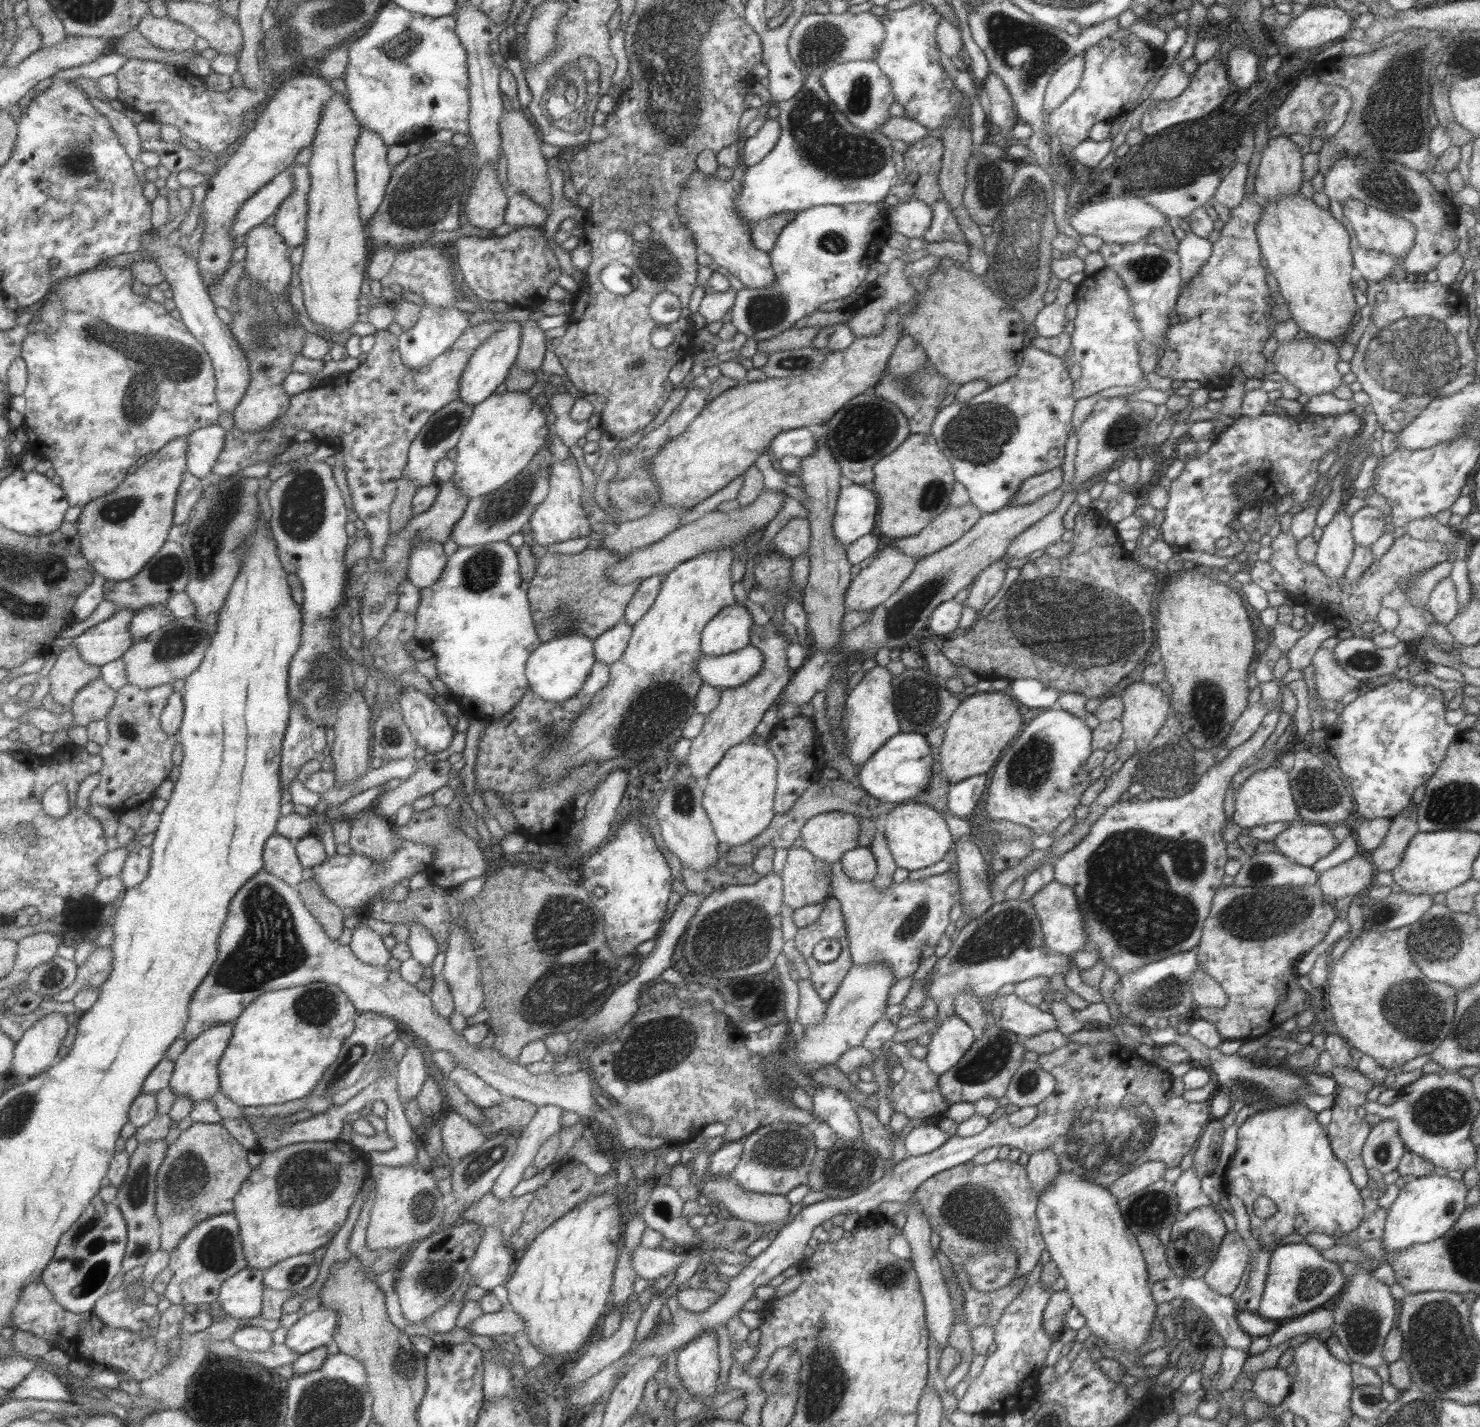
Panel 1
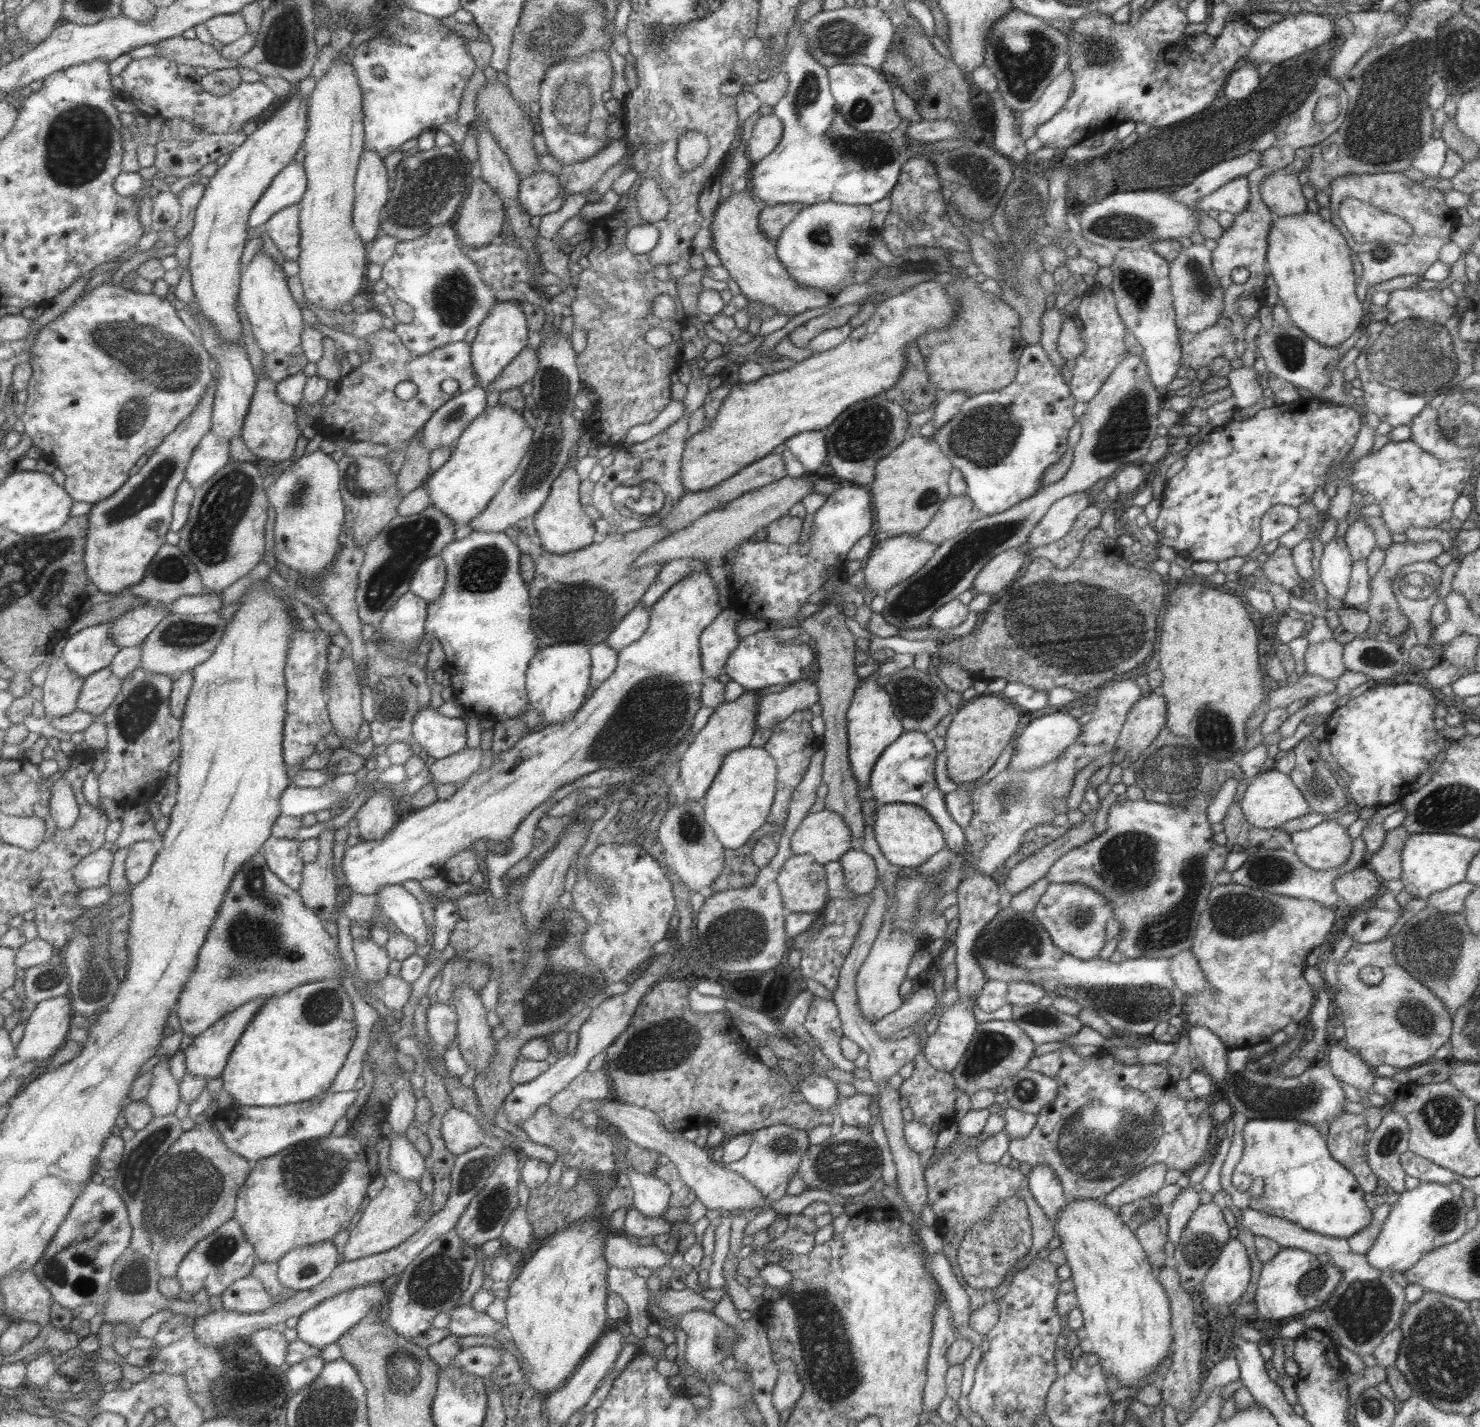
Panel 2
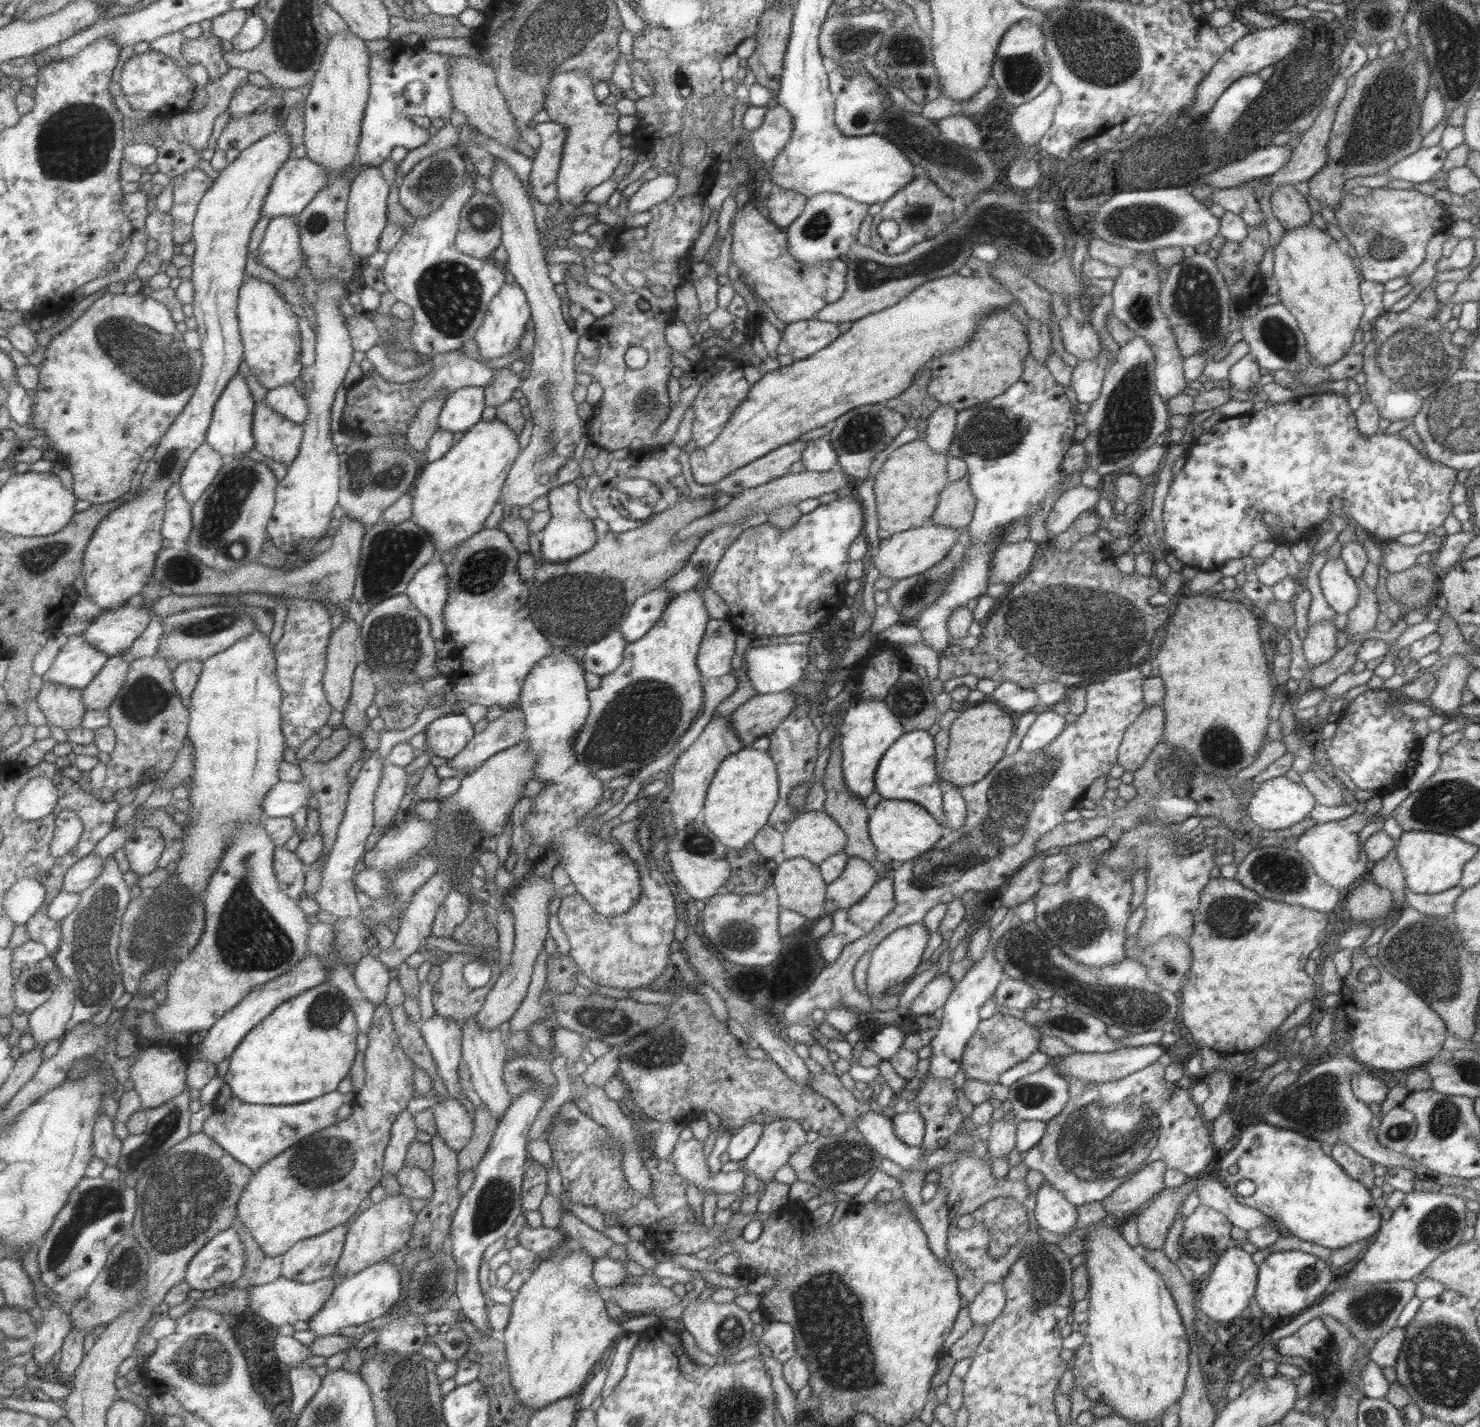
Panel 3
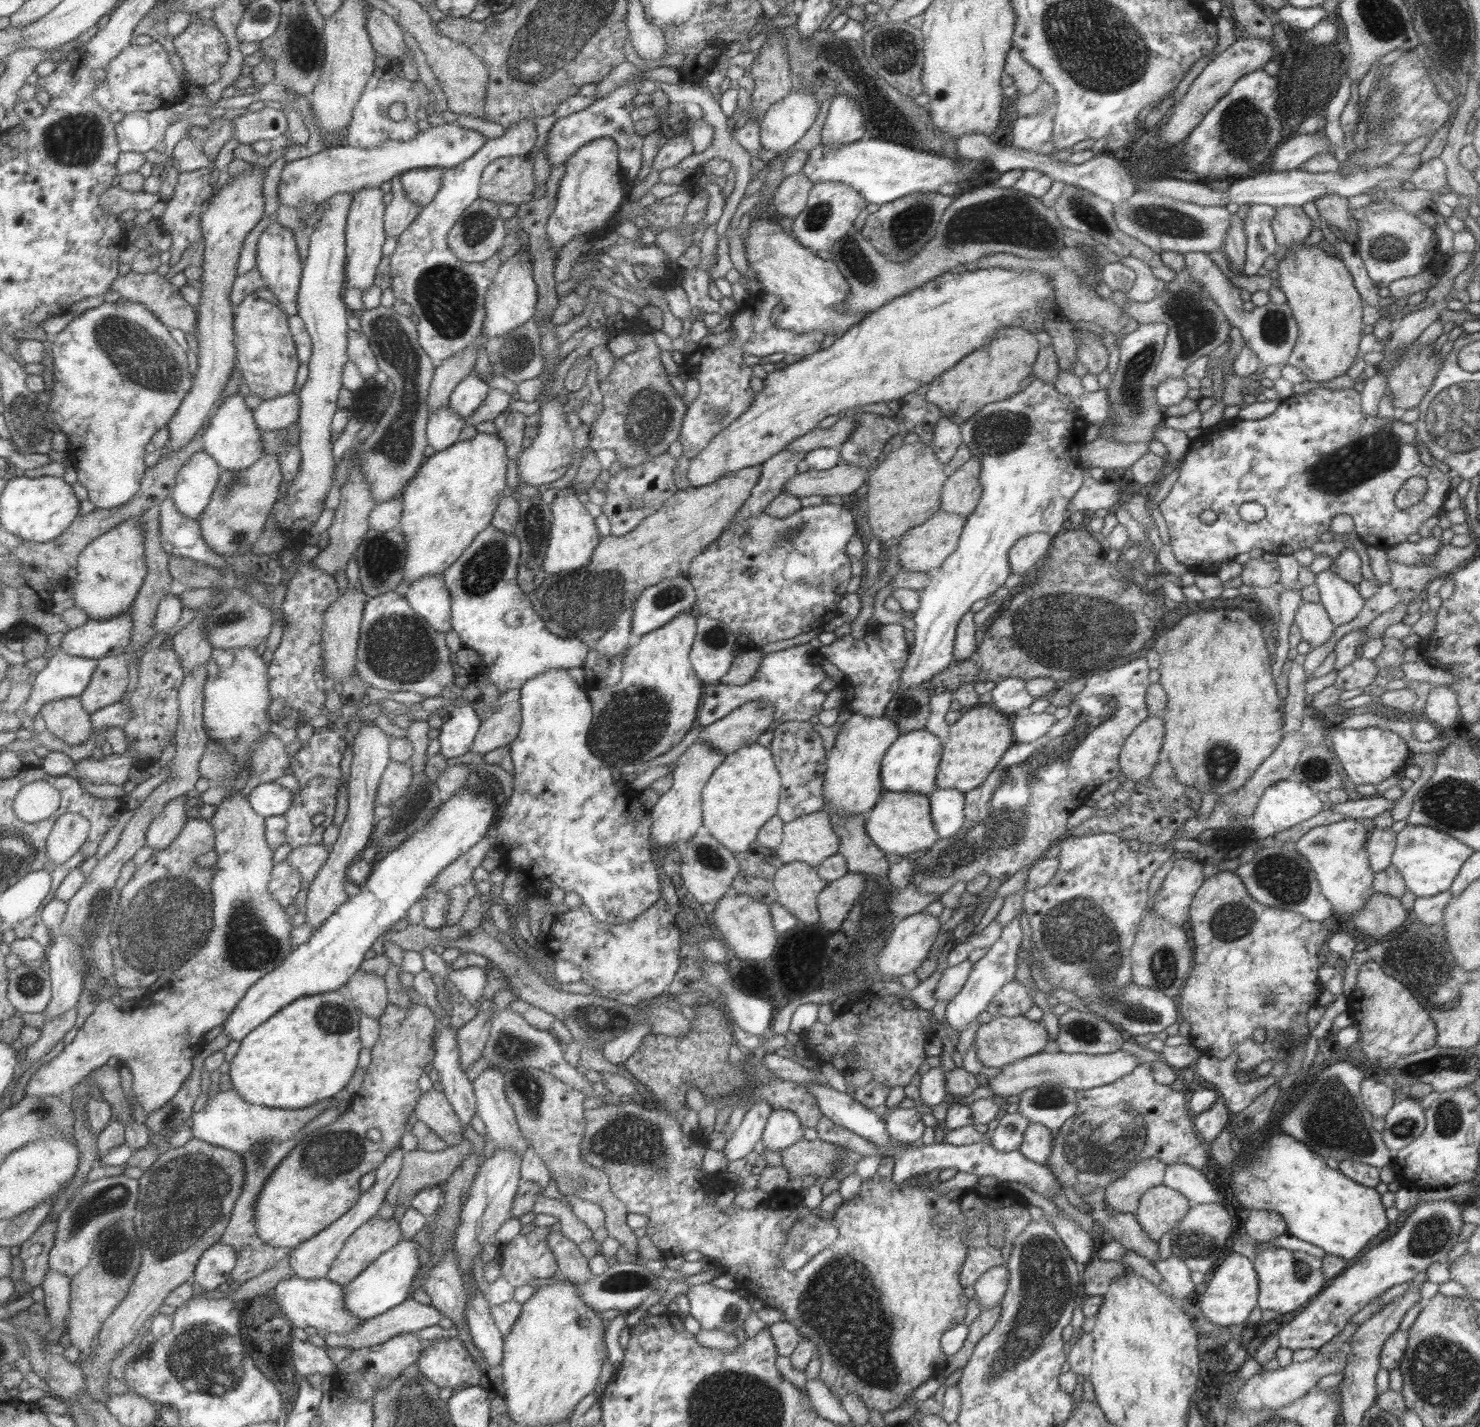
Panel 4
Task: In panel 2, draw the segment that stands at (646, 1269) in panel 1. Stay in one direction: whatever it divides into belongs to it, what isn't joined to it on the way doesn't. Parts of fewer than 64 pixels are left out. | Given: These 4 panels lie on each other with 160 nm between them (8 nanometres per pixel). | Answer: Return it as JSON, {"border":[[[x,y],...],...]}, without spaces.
{"border":[[[621,1234],[606,1235],[604,1257],[608,1266],[629,1268],[645,1266],[654,1271],[667,1262],[667,1257],[655,1245],[639,1246]]]}

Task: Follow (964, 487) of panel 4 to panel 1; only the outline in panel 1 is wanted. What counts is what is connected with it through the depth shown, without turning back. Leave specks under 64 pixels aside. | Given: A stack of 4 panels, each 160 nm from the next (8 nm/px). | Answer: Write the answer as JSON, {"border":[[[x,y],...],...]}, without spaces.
{"border":[[[970,502],[957,507],[948,505],[918,534],[897,538],[893,547],[907,557],[921,559],[957,541],[981,516],[981,511]]]}

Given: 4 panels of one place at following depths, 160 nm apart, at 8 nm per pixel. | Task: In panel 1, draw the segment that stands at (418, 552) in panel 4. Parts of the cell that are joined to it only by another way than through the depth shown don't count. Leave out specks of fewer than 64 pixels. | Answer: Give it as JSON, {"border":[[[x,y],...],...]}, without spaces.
{"border":[[[506,391],[500,394],[493,393],[473,406],[472,413],[460,434],[460,440],[456,444],[455,470],[451,476],[456,487],[468,500],[482,494],[491,493],[492,490],[515,478],[529,464],[539,447],[546,442],[546,436],[548,436],[548,430],[550,430],[545,419],[546,409],[540,409],[538,405],[533,403],[534,398],[529,396],[526,391]]]}

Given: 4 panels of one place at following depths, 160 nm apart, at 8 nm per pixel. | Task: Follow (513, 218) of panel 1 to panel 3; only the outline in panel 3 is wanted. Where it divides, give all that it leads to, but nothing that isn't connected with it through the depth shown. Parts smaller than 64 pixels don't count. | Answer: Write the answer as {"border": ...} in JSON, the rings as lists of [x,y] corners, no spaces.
{"border":[[[553,122],[536,124],[534,130],[540,136],[540,144],[536,149],[529,172],[531,196],[537,202],[549,206],[557,201],[556,179],[560,163],[565,129]]]}

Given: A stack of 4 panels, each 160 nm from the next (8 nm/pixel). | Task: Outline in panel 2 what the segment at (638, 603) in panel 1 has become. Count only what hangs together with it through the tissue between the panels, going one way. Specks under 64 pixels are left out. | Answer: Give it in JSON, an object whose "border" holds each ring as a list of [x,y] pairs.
{"border":[[[678,559],[663,563],[661,572],[657,573],[655,582],[641,596],[641,607],[651,607],[673,584],[681,578],[687,578],[689,573],[707,572],[707,565],[699,559]]]}

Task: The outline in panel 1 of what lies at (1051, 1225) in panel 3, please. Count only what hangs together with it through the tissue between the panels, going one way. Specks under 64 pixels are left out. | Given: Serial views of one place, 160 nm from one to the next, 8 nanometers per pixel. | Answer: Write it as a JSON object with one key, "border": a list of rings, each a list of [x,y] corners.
{"border":[[[1039,1150],[1029,1156],[1025,1165],[1027,1178],[1031,1181],[1033,1190],[1038,1194],[1051,1184],[1052,1178],[1056,1177],[1060,1169],[1057,1156],[1051,1150]]]}

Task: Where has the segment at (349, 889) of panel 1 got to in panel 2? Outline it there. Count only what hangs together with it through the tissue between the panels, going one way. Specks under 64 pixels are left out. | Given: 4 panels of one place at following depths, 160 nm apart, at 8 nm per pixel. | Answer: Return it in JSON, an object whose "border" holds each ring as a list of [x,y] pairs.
{"border":[[[693,572],[689,573],[687,578],[681,578],[679,582],[673,584],[658,600],[653,604],[649,611],[649,620],[643,634],[631,644],[628,644],[621,651],[617,652],[617,664],[613,674],[609,675],[597,688],[593,689],[593,692],[589,698],[583,701],[583,704],[564,721],[561,721],[557,725],[549,725],[543,727],[538,731],[532,731],[527,736],[520,738],[509,750],[506,750],[500,756],[493,756],[492,764],[487,771],[478,771],[473,773],[463,783],[457,786],[455,794],[449,799],[437,800],[433,802],[433,805],[427,806],[427,808],[413,810],[403,817],[399,821],[398,825],[381,840],[375,841],[362,841],[347,847],[342,859],[342,870],[346,876],[346,884],[350,887],[352,892],[357,894],[374,894],[384,887],[390,884],[403,884],[405,880],[423,880],[423,878],[431,878],[440,874],[441,868],[444,866],[444,861],[447,861],[449,857],[454,854],[460,853],[462,850],[467,849],[480,838],[486,838],[490,845],[501,842],[506,844],[512,837],[515,827],[518,822],[521,822],[529,812],[537,808],[540,804],[543,804],[551,794],[553,794],[558,788],[561,788],[564,784],[569,784],[586,773],[597,770],[599,768],[605,769],[626,769],[629,767],[639,767],[643,770],[643,773],[652,772],[661,768],[668,760],[668,755],[680,744],[687,733],[690,730],[690,726],[695,716],[695,712],[700,707],[700,690],[702,687],[702,680],[705,678],[703,670],[701,670],[700,662],[700,646],[699,635],[701,631],[720,613],[722,609],[719,607],[719,598],[717,598],[717,590],[713,580],[710,578],[710,574],[707,572]]]}

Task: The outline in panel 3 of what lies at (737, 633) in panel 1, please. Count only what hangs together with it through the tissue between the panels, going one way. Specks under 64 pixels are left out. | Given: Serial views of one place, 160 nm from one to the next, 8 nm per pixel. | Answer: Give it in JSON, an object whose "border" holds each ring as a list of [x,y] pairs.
{"border":[[[710,618],[707,621],[695,657],[695,666],[702,679],[733,674],[730,662],[734,653],[735,635],[733,626],[727,620]]]}

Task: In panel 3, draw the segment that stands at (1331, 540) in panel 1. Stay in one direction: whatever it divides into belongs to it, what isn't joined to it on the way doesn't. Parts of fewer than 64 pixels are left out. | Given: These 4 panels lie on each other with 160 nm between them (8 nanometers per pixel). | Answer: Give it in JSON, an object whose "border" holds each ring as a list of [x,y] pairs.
{"border":[[[1339,557],[1326,560],[1317,576],[1326,604],[1337,615],[1346,614],[1349,609],[1353,609],[1357,602],[1357,584],[1355,579],[1351,577],[1347,574],[1345,564],[1341,562]]]}

